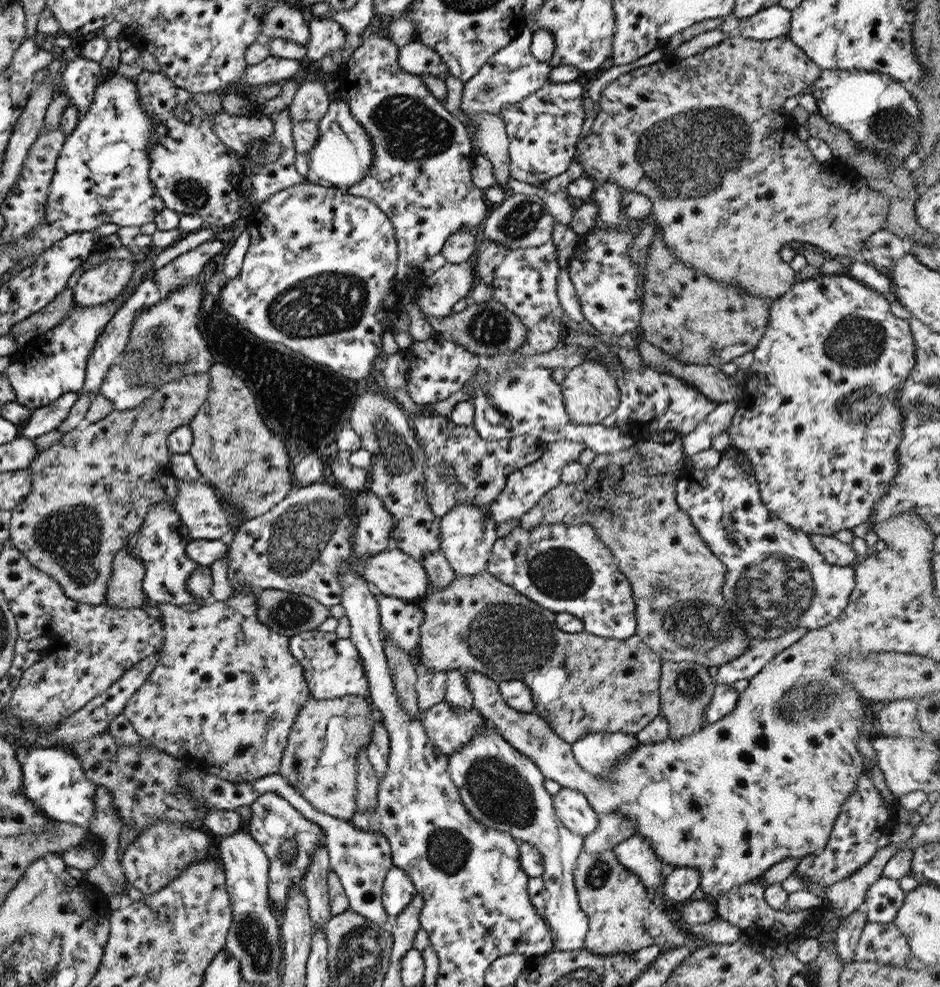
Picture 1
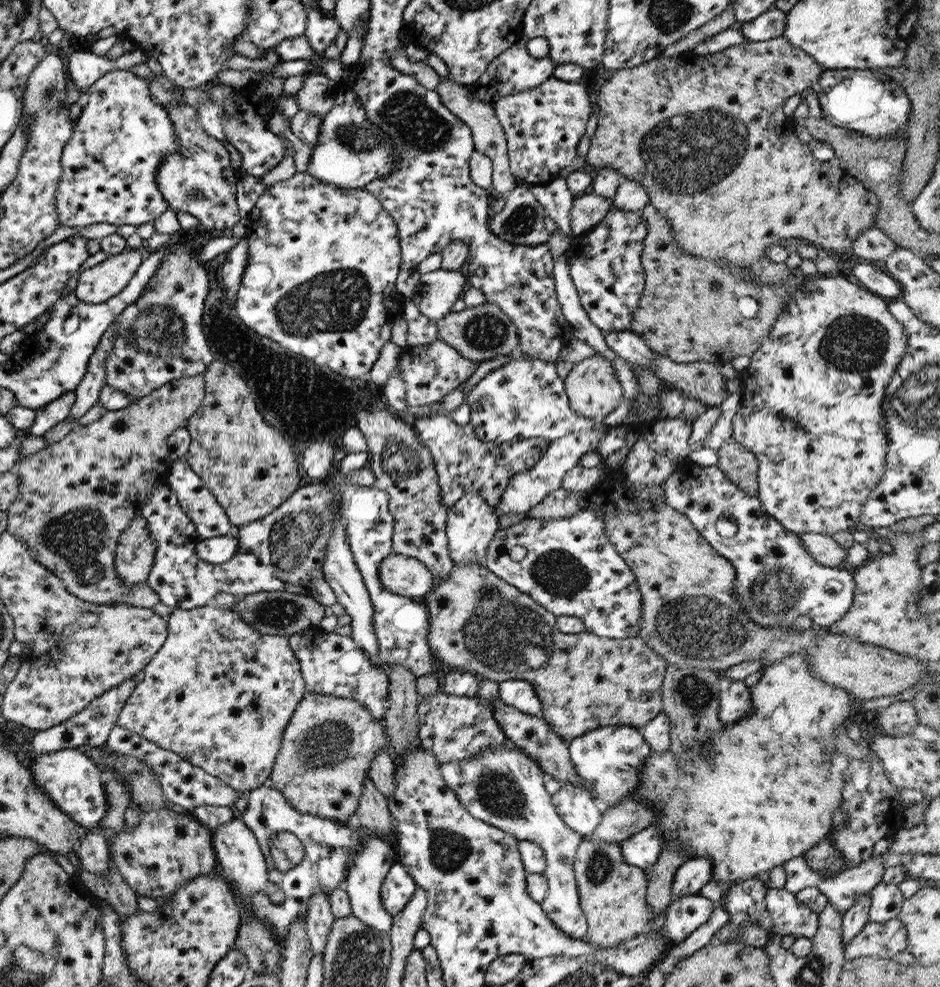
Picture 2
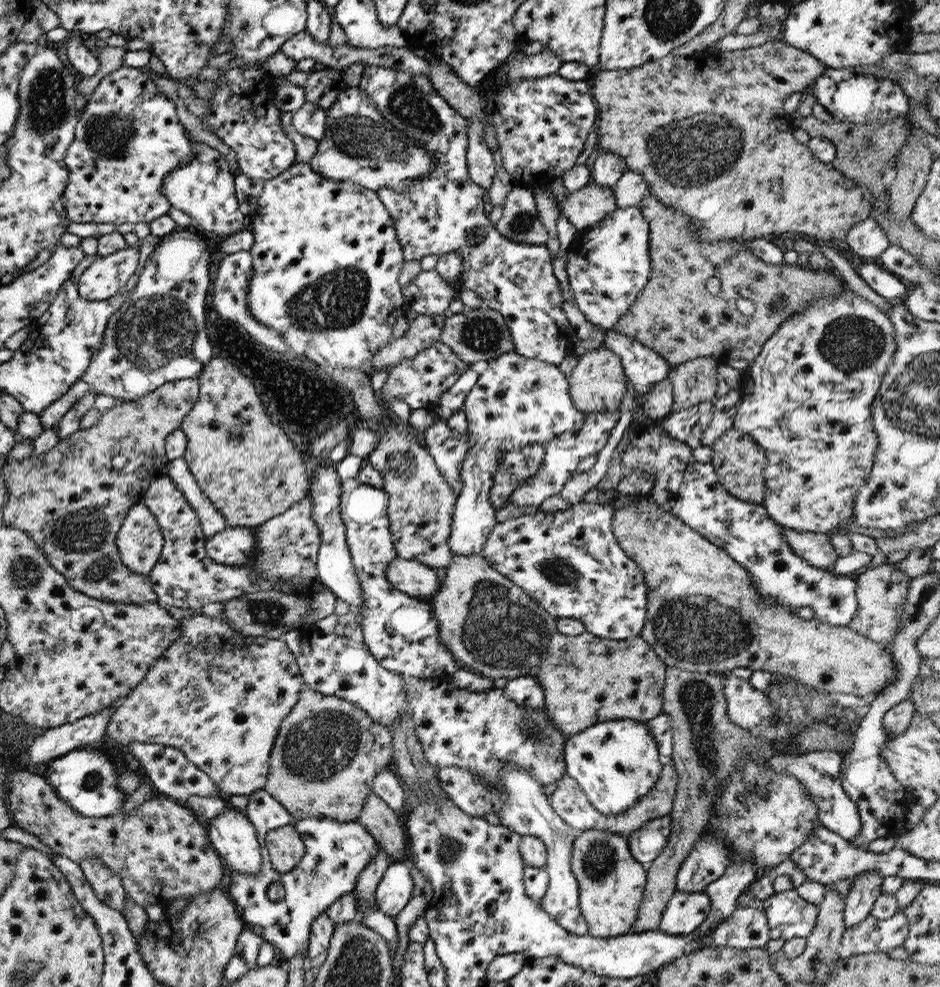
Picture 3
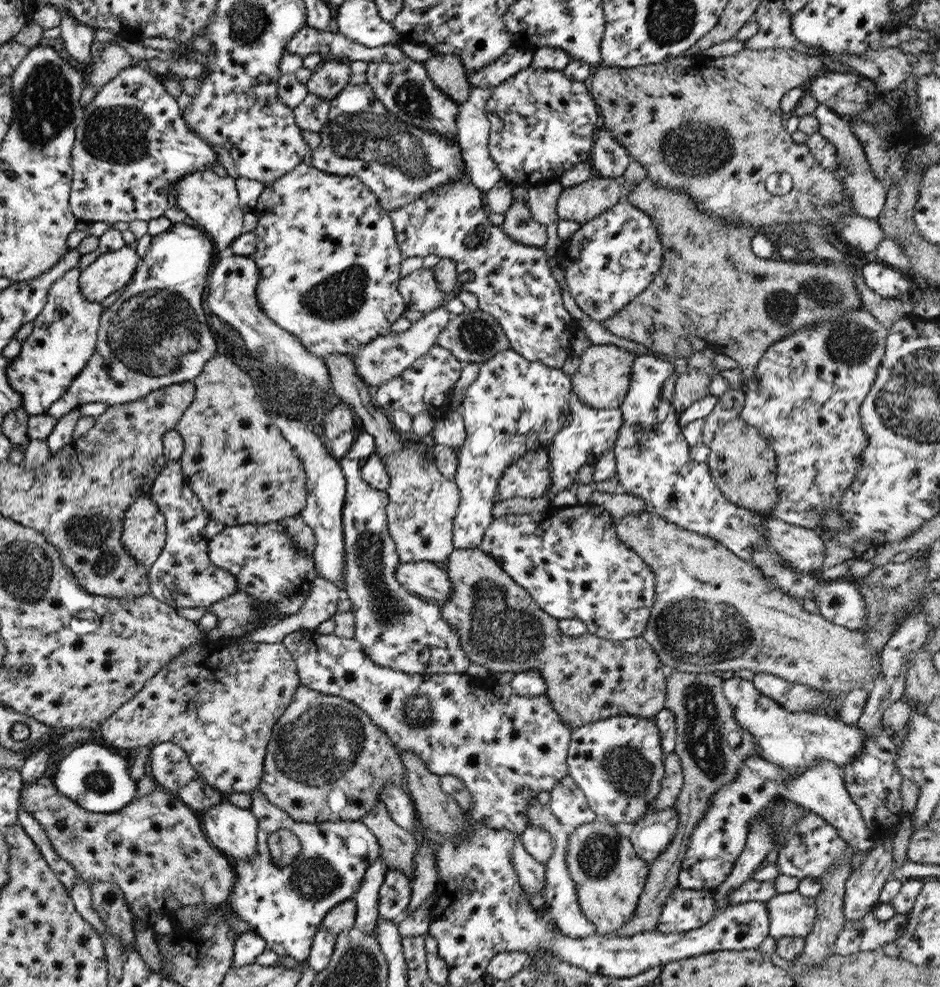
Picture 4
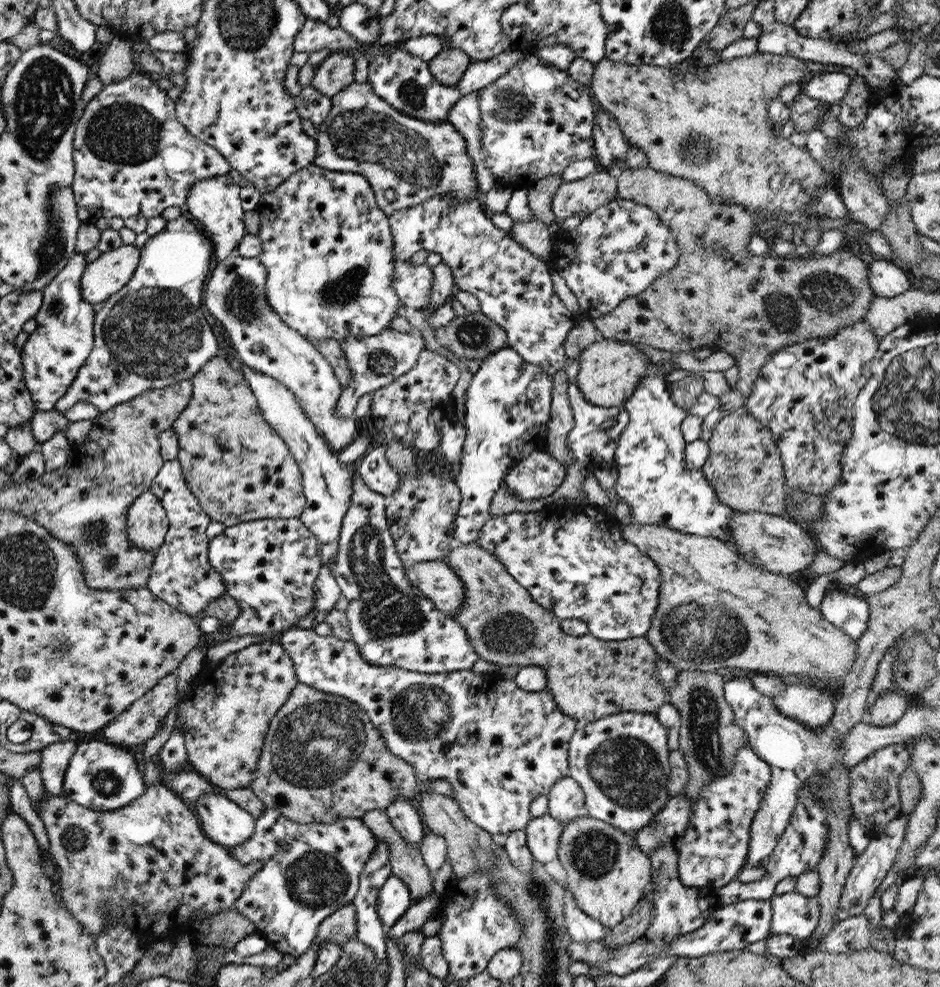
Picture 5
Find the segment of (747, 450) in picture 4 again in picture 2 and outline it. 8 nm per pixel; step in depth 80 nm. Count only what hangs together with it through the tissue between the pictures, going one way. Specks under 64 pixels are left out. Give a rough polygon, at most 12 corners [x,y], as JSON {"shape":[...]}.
{"shape":[[730,437],[715,466],[747,496],[757,496],[757,459]]}

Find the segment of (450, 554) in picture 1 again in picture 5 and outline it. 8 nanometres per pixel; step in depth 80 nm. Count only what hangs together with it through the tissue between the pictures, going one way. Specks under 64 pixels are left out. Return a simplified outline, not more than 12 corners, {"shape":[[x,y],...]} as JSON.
{"shape":[[507,346],[465,390],[454,544],[545,448],[553,375]]}

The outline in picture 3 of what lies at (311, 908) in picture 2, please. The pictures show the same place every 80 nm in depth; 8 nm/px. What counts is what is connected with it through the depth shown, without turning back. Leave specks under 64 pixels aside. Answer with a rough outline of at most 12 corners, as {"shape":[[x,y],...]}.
{"shape":[[325,911],[311,921],[306,953],[314,970],[325,960],[334,924]]}

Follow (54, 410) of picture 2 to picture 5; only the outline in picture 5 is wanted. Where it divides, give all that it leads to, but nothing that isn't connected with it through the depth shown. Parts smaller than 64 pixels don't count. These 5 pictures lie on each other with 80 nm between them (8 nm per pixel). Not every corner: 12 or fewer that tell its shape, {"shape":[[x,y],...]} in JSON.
{"shape":[[186,213],[94,312],[54,410],[101,414],[189,381],[220,348],[210,240]]}

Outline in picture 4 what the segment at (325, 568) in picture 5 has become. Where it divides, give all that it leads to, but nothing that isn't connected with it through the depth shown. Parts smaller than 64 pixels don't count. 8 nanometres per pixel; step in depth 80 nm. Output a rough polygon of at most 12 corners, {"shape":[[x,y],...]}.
{"shape":[[317,575],[302,608],[239,642],[281,643],[336,613],[339,587]]}

